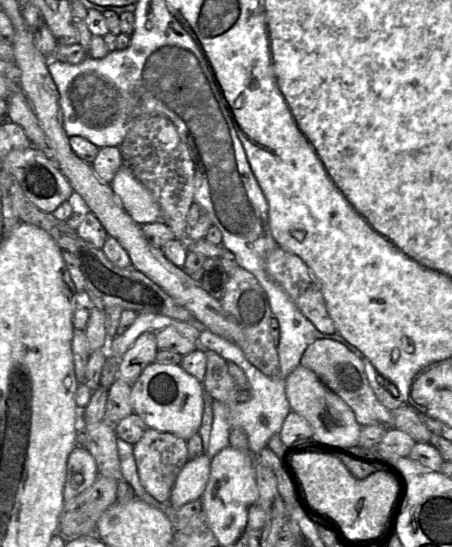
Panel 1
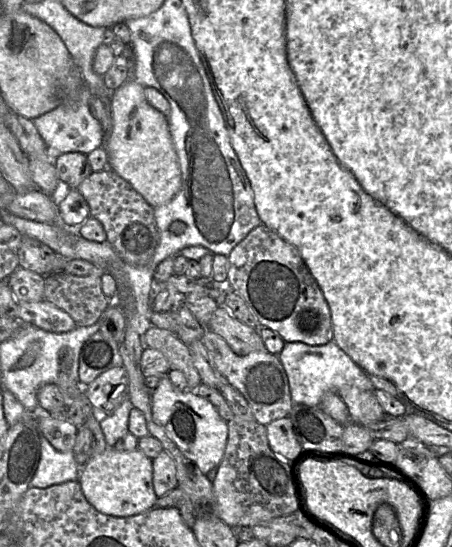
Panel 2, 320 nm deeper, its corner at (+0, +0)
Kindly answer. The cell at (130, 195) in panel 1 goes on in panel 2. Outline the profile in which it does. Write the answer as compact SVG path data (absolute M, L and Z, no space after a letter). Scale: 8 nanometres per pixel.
M132 77L111 93L110 104L112 128L105 140L104 147L108 155L107 167L130 183L153 208L168 203L181 187L181 172L168 128L167 117L148 103L144 94L144 87Z

